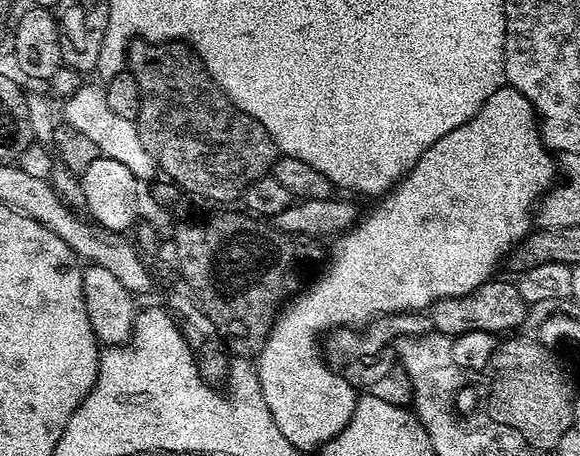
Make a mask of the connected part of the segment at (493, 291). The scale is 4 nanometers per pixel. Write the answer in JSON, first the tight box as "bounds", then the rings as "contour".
{"bounds":[428,277,528,337],"contour":[[[491,277],[486,283],[481,283],[474,291],[466,295],[457,295],[447,299],[437,299],[428,308],[428,316],[434,322],[433,330],[442,335],[455,337],[473,330],[491,331],[493,333],[510,333],[513,327],[518,327],[526,319],[528,304],[518,292],[517,282]]]}

